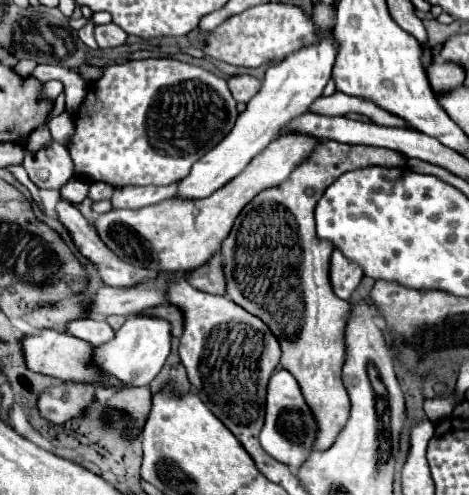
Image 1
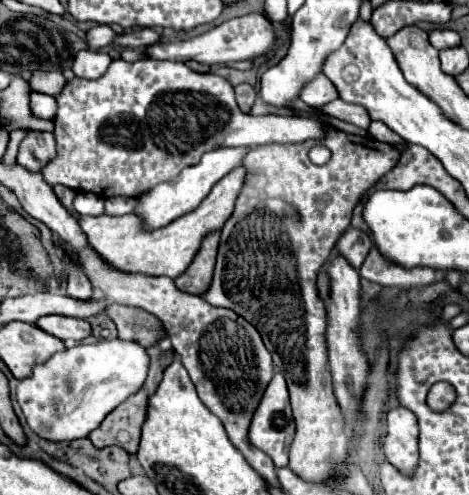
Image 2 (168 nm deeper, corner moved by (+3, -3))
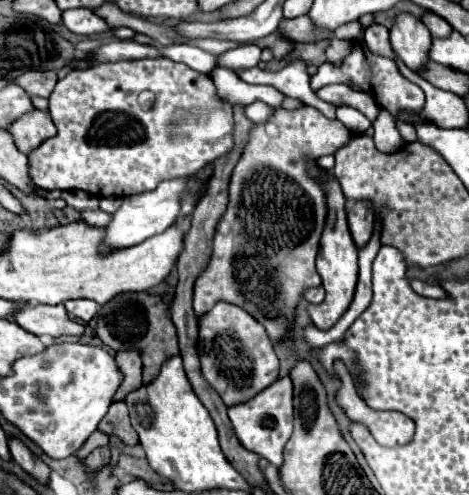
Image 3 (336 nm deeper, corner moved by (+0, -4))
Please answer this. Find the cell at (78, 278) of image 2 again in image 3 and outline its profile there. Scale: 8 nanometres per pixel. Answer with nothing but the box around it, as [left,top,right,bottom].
[64,299,100,323]

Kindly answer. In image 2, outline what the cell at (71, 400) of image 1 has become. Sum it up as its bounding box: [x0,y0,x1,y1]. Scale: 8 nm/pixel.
[15,338,149,442]

